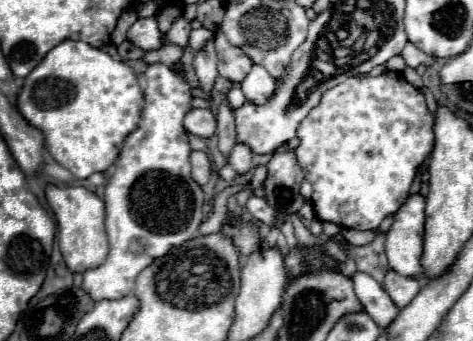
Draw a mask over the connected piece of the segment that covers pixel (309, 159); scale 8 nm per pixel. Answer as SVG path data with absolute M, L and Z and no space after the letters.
M384 72L376 78L348 78L346 82L330 88L328 92L324 92L322 102L310 110L310 114L300 122L298 126L298 138L300 138L300 146L296 148L296 158L302 166L302 170L306 172L306 180L314 186L314 194L312 194L312 204L314 204L314 212L318 216L320 222L334 222L338 226L346 226L346 228L354 228L354 230L376 230L380 226L380 222L394 214L402 202L408 198L410 194L410 186L412 180L416 176L418 166L426 160L426 156L432 152L434 146L434 118L426 108L424 96L418 88L414 88L412 84L408 84L404 80L404 76L400 72Z

